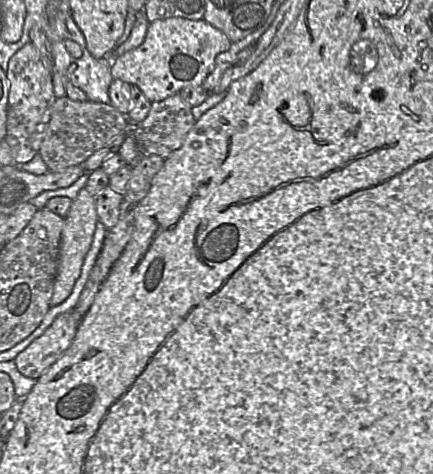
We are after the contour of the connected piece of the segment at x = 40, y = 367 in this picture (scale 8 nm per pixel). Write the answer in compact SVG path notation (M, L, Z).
M76 311L57 316L41 336L16 356L18 371L37 380L69 348L81 319Z

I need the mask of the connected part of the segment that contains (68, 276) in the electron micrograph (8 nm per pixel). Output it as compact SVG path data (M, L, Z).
M83 187L79 191L78 196L73 200L68 214L65 217L65 225L61 234L57 273L53 294L50 299L51 307L61 304L69 297L76 280L81 274L85 256L90 250L96 225L99 221L95 199L96 196L91 195L87 189Z

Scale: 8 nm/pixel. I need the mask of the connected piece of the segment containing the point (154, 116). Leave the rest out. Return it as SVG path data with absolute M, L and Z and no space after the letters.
M177 93L162 101L152 102L146 118L133 124L133 129L127 136L135 139L141 157L156 155L167 158L181 147L195 122L192 107Z

